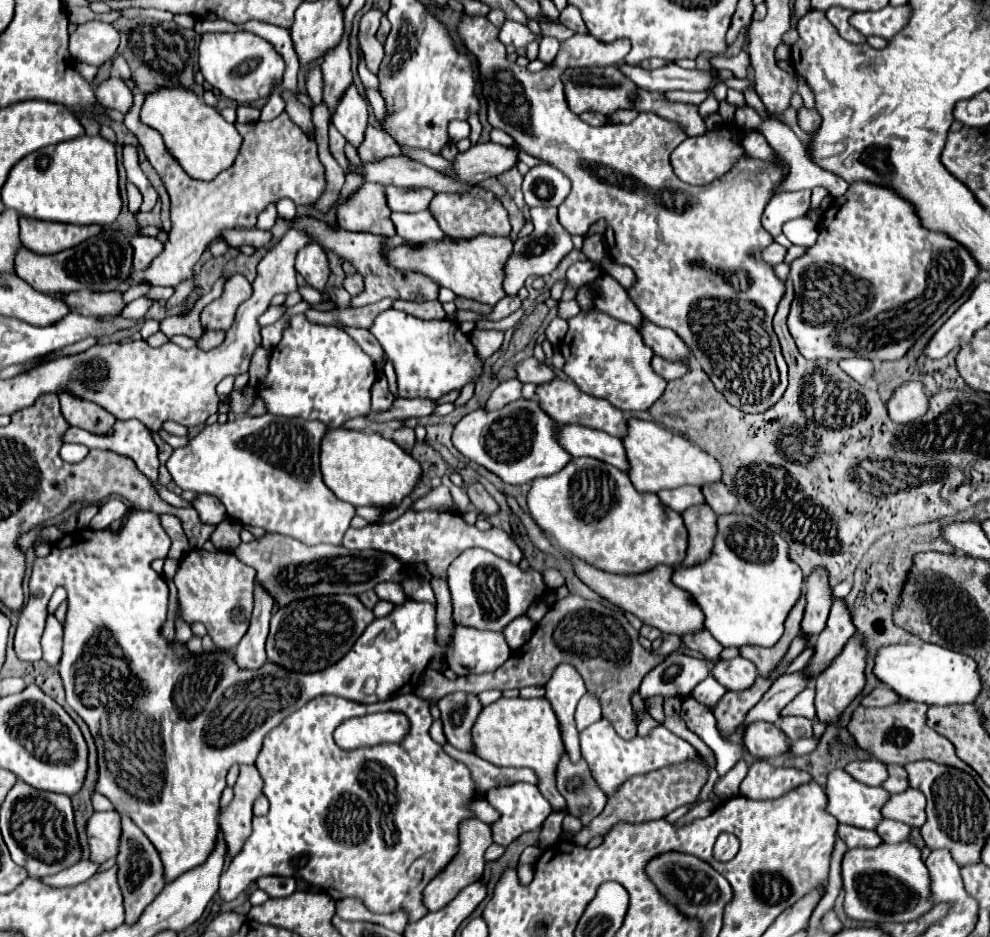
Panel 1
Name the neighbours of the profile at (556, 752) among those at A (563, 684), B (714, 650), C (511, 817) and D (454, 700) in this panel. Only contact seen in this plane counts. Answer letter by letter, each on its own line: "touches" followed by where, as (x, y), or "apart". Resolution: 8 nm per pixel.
A: touches (558, 721)
B: apart
C: touches (544, 796)
D: touches (473, 727)

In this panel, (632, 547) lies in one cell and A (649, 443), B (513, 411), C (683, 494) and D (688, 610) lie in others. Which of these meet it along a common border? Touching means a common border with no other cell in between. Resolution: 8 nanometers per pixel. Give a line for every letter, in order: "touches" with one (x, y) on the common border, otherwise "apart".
A: touches (636, 488)
B: touches (553, 474)
C: touches (667, 505)
D: touches (615, 573)

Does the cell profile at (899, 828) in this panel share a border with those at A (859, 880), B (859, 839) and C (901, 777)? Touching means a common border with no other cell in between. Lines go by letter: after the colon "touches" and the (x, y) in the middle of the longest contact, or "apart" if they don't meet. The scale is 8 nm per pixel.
A: touches (896, 842)
B: touches (879, 835)
C: apart

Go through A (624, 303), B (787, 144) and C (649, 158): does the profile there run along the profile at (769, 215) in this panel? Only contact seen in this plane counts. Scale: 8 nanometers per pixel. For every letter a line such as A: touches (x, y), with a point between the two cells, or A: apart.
A: apart
B: touches (792, 190)
C: touches (760, 219)

